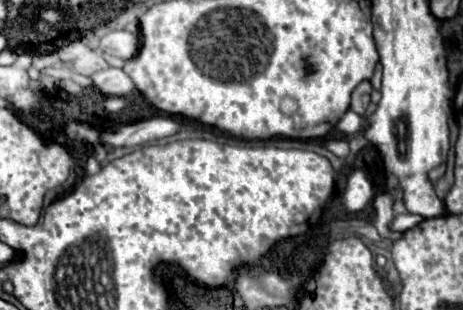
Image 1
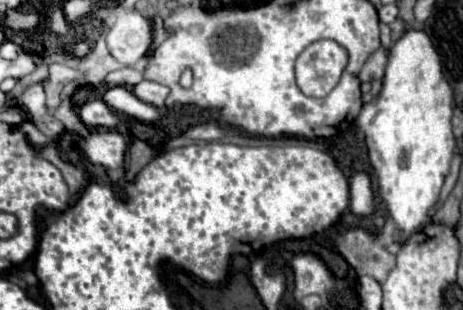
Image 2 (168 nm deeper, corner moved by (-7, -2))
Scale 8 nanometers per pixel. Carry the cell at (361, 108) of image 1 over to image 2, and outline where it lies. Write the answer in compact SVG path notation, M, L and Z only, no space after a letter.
M379 47L379 51L375 51L375 55L371 55L371 59L361 69L361 73L359 73L361 83L369 83L373 79L383 79L385 65L387 65L387 55L385 55L383 47Z

